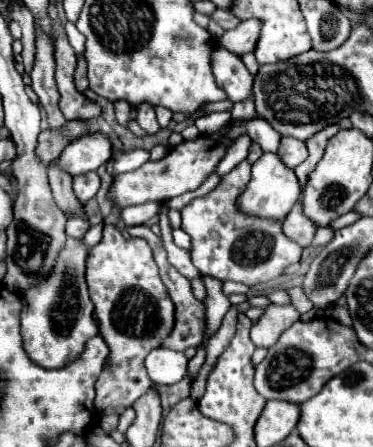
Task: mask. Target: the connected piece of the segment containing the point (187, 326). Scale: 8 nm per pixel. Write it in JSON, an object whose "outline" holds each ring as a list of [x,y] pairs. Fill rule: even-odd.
{"outline":[[[148,225],[128,227],[128,233],[130,233],[132,237],[144,237],[144,239],[150,243],[150,247],[152,247],[152,251],[154,251],[154,261],[156,261],[156,265],[160,267],[160,277],[162,277],[162,281],[164,281],[164,285],[166,285],[166,289],[168,289],[170,299],[172,299],[174,305],[176,305],[176,325],[174,325],[174,331],[170,333],[168,341],[164,341],[164,347],[174,349],[174,351],[184,351],[184,349],[188,349],[188,347],[198,347],[198,345],[204,341],[204,331],[206,331],[206,307],[204,307],[204,303],[194,297],[192,287],[190,287],[190,281],[188,281],[186,277],[182,277],[182,275],[168,263],[166,251],[164,251],[164,247],[162,247],[162,239],[160,239],[158,235],[154,235]]]}

